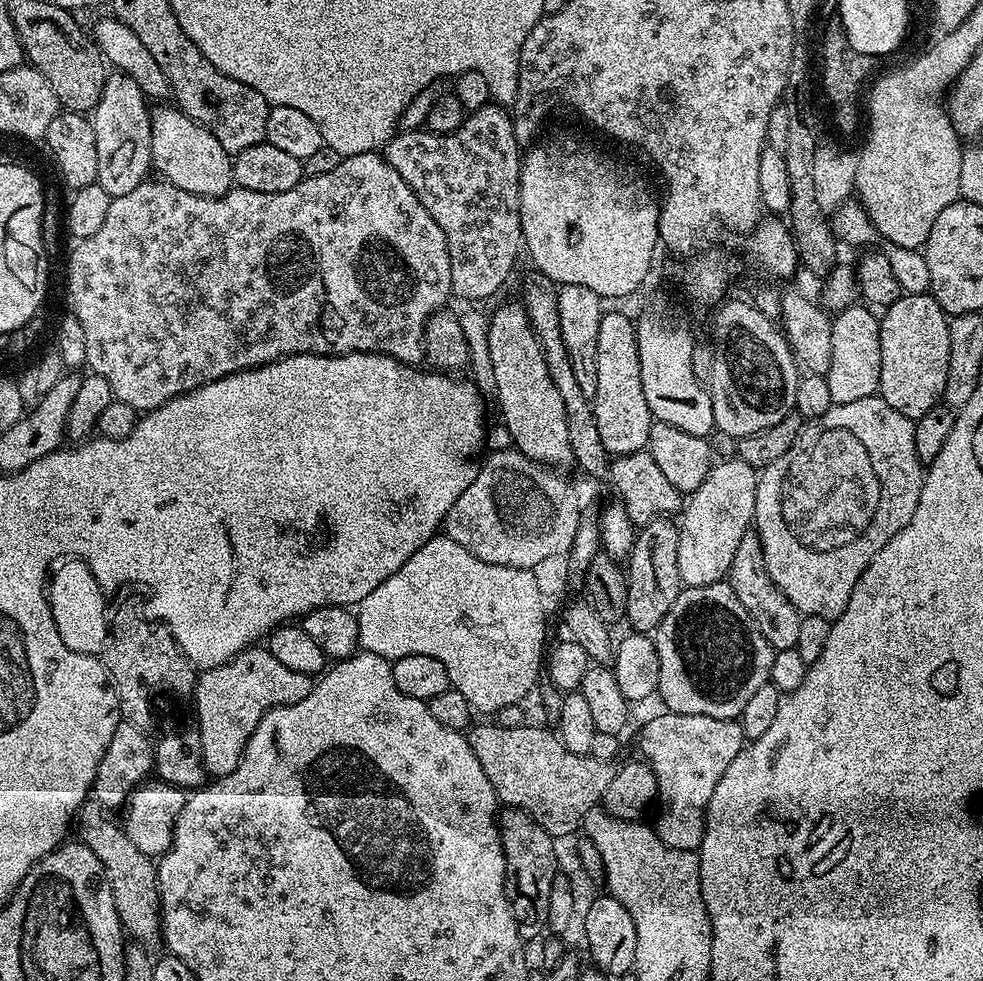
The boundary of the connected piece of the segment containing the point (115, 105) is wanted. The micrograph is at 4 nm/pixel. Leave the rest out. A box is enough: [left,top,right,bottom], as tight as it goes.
[90,74,152,196]

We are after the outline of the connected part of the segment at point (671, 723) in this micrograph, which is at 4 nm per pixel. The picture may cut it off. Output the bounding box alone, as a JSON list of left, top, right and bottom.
[639,711,746,852]

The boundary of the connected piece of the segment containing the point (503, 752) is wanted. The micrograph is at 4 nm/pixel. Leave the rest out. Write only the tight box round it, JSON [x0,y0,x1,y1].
[466,722,616,838]

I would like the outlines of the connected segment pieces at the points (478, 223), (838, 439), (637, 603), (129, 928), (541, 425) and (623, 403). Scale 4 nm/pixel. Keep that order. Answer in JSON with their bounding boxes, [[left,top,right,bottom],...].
[[382,102,524,300],[754,395,925,621],[626,518,682,633],[78,802,160,942],[488,303,571,470],[590,311,654,457]]

